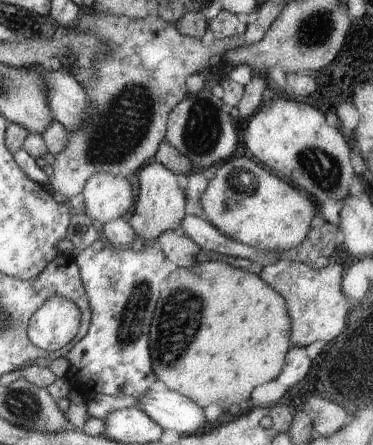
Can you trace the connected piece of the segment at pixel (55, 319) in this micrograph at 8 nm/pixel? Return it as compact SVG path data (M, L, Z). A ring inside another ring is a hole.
M52 296L30 318L27 334L32 344L54 352L66 346L80 332L78 306L62 296Z

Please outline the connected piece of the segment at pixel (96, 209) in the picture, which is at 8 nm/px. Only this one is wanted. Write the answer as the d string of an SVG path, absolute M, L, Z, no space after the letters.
M106 172L88 178L82 196L85 213L100 224L124 216L134 204L134 192L127 178Z

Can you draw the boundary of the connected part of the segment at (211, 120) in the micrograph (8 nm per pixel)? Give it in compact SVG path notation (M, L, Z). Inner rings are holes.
M203 88L198 94L187 94L168 114L166 142L191 160L194 172L200 173L224 158L230 158L238 146L238 132L230 126L230 116L222 110L222 102L211 90Z

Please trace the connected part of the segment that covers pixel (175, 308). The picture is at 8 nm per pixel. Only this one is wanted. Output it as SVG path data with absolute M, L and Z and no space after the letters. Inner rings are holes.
M167 230L157 240L174 268L160 291L150 326L152 374L157 380L162 380L167 389L198 402L200 408L206 408L212 402L224 406L224 410L231 404L242 404L250 399L254 388L274 380L286 364L286 352L292 347L292 328L284 297L264 284L256 273L234 268L226 262L196 263L201 248L180 230Z

